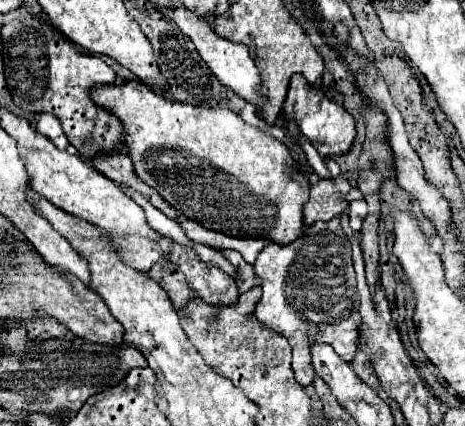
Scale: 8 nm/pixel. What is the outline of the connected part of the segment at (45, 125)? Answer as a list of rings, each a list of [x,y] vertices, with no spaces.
[[[40,114],[38,116],[38,124],[36,124],[36,130],[50,138],[56,146],[68,146],[68,140],[64,136],[64,130],[60,126],[60,120],[56,116],[48,116],[48,114]]]

